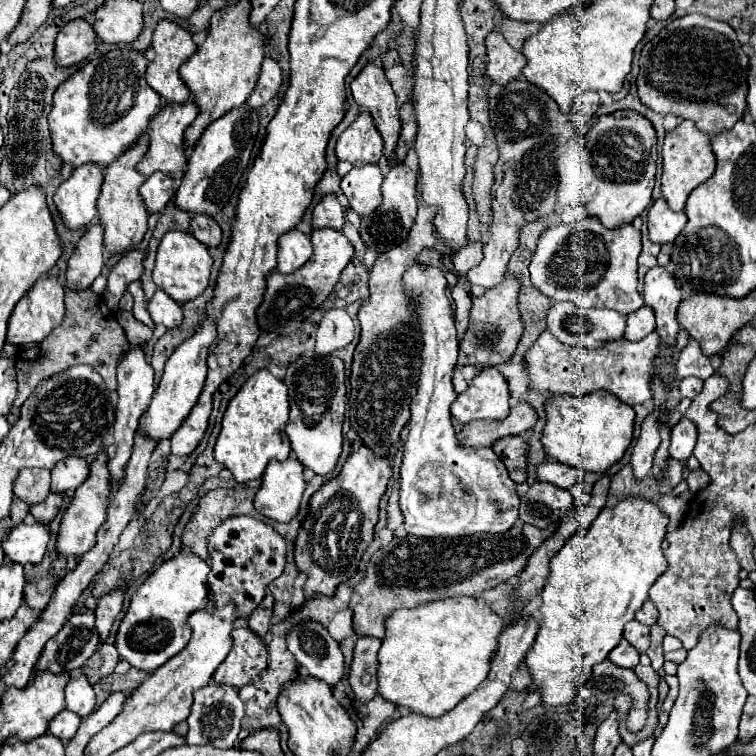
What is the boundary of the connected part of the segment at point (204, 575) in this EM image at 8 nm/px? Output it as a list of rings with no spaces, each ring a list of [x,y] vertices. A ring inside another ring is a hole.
[[[178,553],[164,561],[134,593],[132,603],[116,633],[116,649],[124,661],[142,671],[156,671],[168,659],[178,655],[190,641],[192,629],[188,617],[208,605],[210,565],[192,553]]]

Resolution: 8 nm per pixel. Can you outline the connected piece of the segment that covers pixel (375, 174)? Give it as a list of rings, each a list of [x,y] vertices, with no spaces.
[[[356,163],[348,175],[342,177],[342,191],[348,205],[360,215],[370,215],[382,205],[384,173],[376,163]]]

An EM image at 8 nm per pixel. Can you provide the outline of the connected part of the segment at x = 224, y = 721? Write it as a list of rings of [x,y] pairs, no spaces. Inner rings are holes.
[[[208,683],[204,689],[198,689],[194,693],[194,705],[192,713],[188,717],[188,735],[186,743],[188,745],[212,745],[220,749],[228,749],[236,745],[236,737],[240,733],[240,721],[244,717],[244,703],[238,697],[238,689],[226,687],[226,685],[216,685]]]

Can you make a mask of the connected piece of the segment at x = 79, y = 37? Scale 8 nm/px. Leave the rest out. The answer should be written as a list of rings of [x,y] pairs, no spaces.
[[[78,17],[66,23],[56,37],[56,49],[54,49],[56,63],[64,67],[78,65],[80,61],[84,61],[88,55],[96,51],[96,39],[98,35],[88,19]]]

